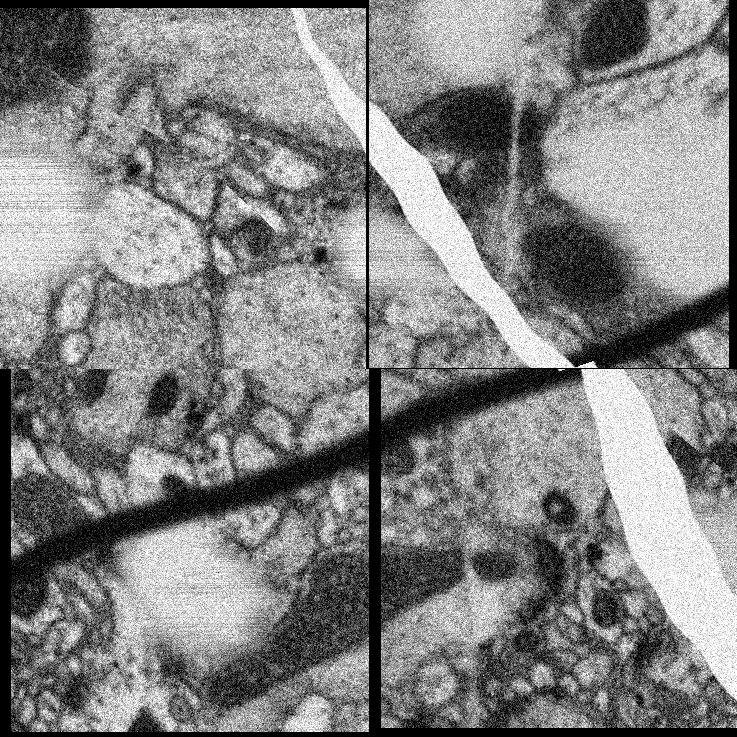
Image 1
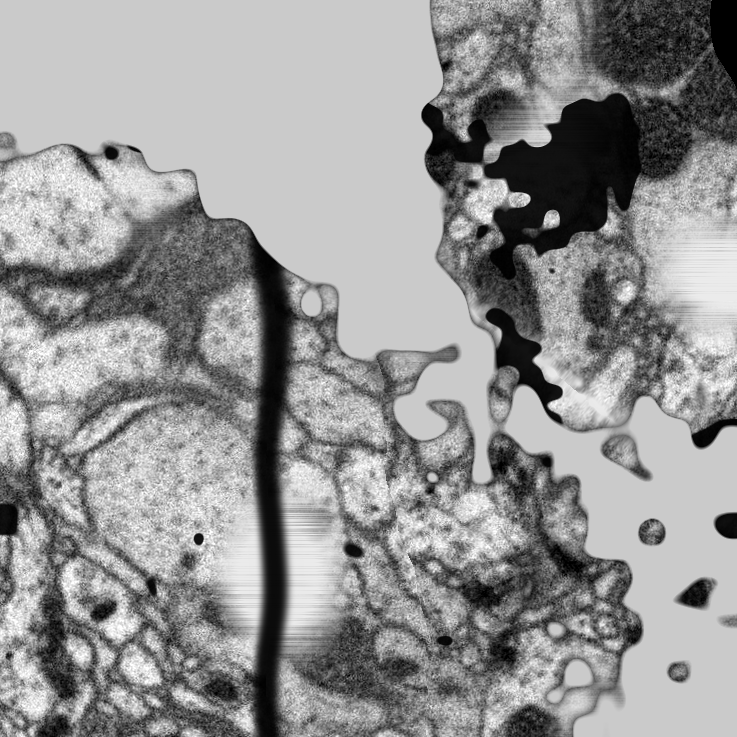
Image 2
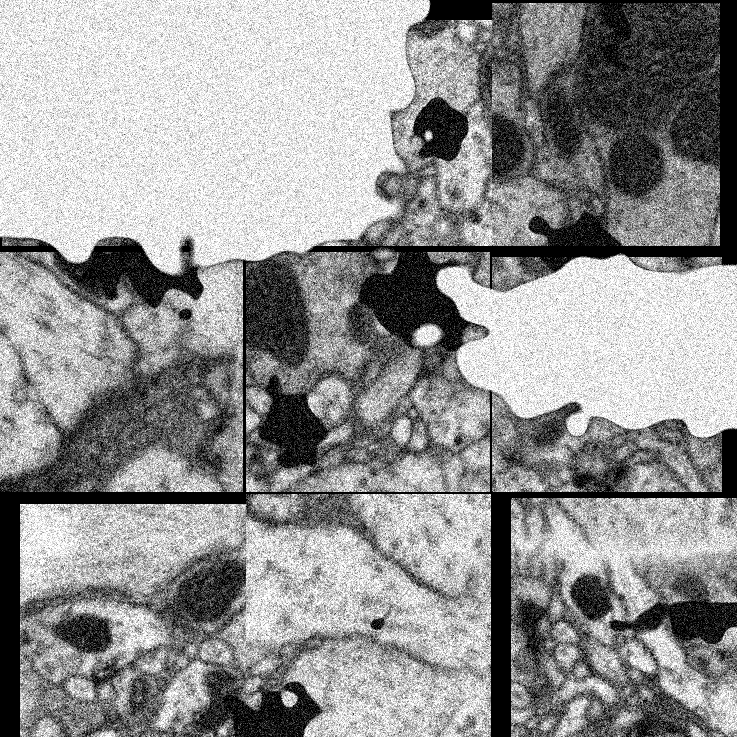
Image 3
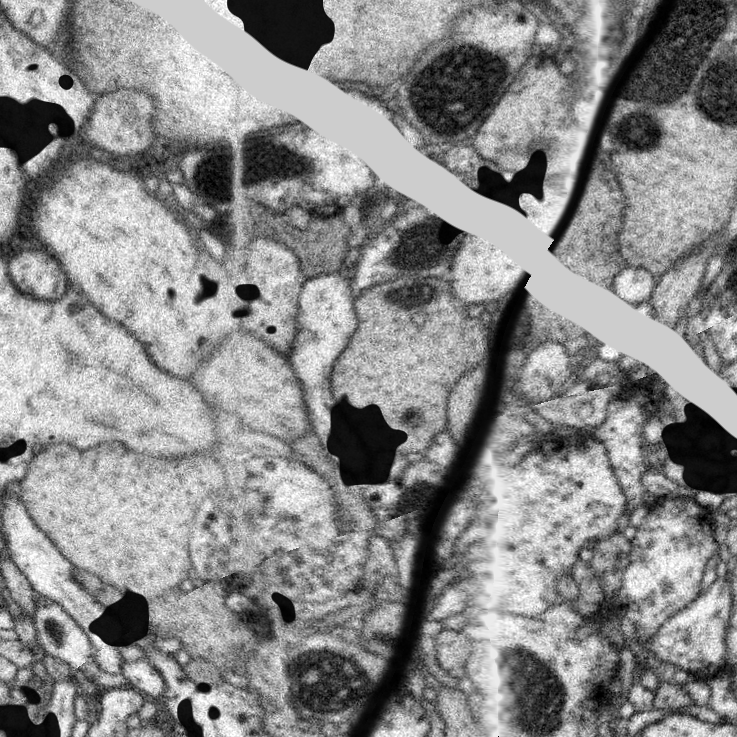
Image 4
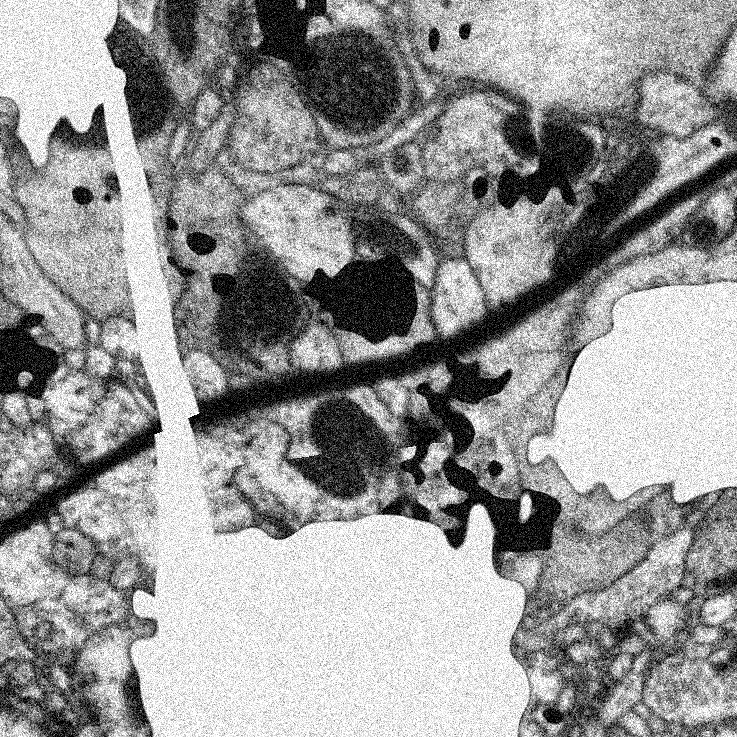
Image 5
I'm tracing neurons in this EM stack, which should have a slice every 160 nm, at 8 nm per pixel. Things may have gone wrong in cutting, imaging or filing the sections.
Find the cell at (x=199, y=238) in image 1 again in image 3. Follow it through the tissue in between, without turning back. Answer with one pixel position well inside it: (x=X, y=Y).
(x=526, y=214)

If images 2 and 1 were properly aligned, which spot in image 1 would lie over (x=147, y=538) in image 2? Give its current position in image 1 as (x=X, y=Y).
(x=584, y=484)

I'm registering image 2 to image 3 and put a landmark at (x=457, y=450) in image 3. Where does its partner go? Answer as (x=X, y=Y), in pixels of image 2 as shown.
(x=696, y=418)

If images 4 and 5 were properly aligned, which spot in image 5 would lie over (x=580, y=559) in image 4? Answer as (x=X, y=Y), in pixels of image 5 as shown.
(x=94, y=565)

